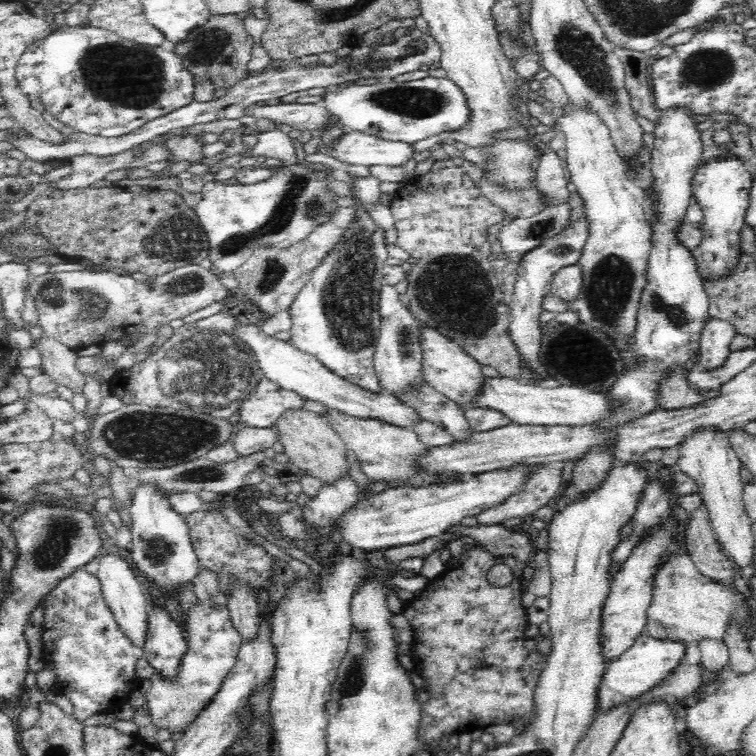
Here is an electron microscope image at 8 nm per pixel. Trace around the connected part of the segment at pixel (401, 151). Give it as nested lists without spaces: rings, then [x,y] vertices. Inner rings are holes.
[[[349,131],[334,144],[328,155],[354,166],[402,166],[414,152],[412,145],[405,142]]]

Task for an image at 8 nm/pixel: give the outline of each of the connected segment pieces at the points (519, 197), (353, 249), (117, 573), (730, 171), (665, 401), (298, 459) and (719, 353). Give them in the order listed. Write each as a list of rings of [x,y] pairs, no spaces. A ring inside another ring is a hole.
[[[482,174],[478,187],[486,198],[489,198],[505,212],[506,216],[526,218],[545,209],[545,204],[543,204],[543,200],[541,200],[535,187],[535,182],[536,180],[524,192],[504,192],[501,188],[488,182],[485,174]]]
[[[350,176],[350,194],[349,199],[354,202],[351,208],[353,218],[350,224],[344,229],[339,241],[326,258],[309,272],[305,285],[295,294],[294,300],[288,308],[288,314],[292,319],[290,331],[291,339],[289,340],[298,350],[314,355],[330,372],[337,374],[344,380],[359,386],[374,394],[386,392],[382,387],[382,381],[376,374],[373,363],[373,354],[375,351],[375,339],[379,333],[380,317],[379,292],[384,284],[384,277],[381,269],[388,260],[388,244],[384,240],[386,230],[380,228],[370,215],[370,209],[380,204],[380,181],[374,176]]]
[[[114,551],[110,552],[110,554],[100,557],[97,578],[101,583],[103,598],[114,611],[114,617],[120,623],[121,629],[130,636],[132,642],[143,648],[146,638],[148,598],[142,584],[136,580],[132,566],[122,556],[116,556]]]
[[[732,156],[698,167],[691,181],[692,194],[704,214],[700,224],[702,231],[700,244],[691,252],[698,274],[703,279],[703,284],[710,281],[710,278],[717,280],[730,278],[738,270],[738,262],[743,256],[742,230],[746,226],[745,214],[749,207],[754,178],[744,161]]]
[[[678,370],[666,378],[661,387],[660,407],[674,410],[701,403],[706,399],[706,392],[696,392],[689,387],[686,377],[690,370]]]
[[[304,407],[285,410],[271,426],[276,433],[278,443],[284,447],[284,453],[290,463],[312,474],[323,483],[338,479],[342,474],[348,474],[350,465],[347,461],[347,449],[342,438],[318,413],[306,410]]]
[[[710,318],[702,328],[701,349],[696,366],[704,372],[720,370],[730,356],[730,342],[736,333],[729,322]]]

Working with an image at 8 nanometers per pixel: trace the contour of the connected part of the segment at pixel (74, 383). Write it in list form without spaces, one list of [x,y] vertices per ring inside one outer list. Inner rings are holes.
[[[44,334],[34,342],[34,346],[33,352],[42,356],[40,368],[46,375],[57,385],[66,386],[74,393],[83,392],[86,376],[77,371],[77,350]]]

